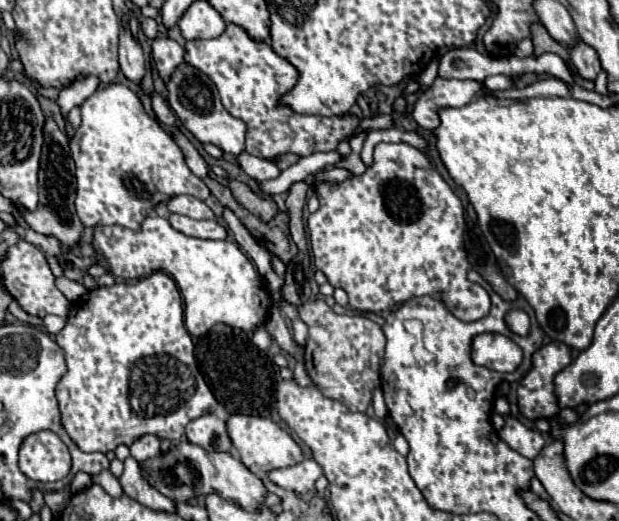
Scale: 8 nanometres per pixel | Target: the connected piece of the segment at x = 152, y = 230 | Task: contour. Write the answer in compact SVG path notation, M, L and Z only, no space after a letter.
M147 218L139 232L121 226L99 226L93 240L95 252L105 254L111 272L123 280L143 278L155 270L173 276L184 303L184 323L191 336L205 334L215 324L227 324L243 332L259 328L271 310L269 290L253 268L251 260L231 240L201 240L191 238L175 228L165 218Z

